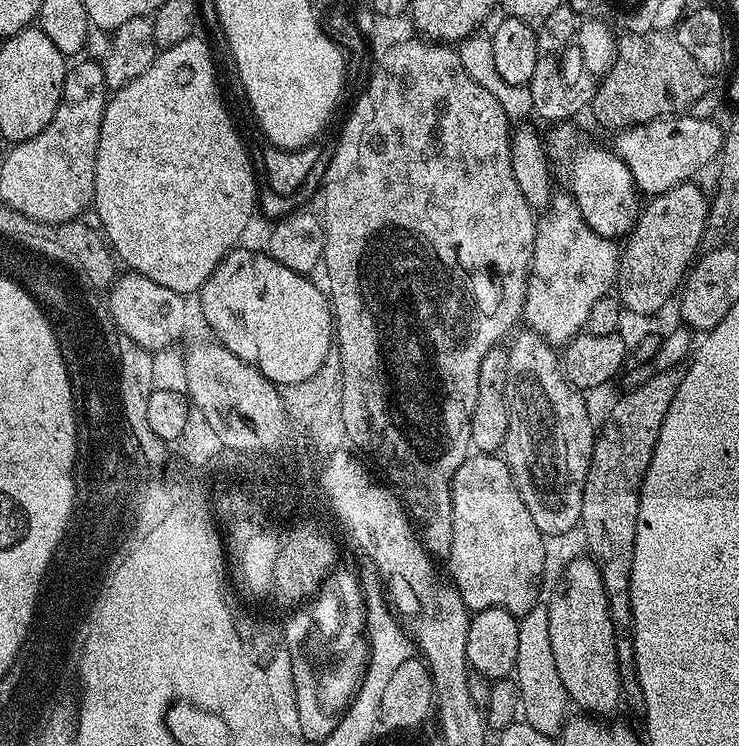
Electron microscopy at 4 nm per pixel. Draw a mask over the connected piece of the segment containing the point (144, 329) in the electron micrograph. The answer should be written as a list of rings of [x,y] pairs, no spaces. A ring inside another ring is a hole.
[[[131,270],[117,275],[108,296],[108,312],[112,315],[114,323],[120,327],[119,335],[123,338],[138,342],[138,346],[142,346],[153,354],[160,354],[163,348],[168,348],[180,335],[184,332],[184,323],[188,320],[188,308],[184,305],[185,297],[181,293],[174,290],[166,290],[166,286],[158,286],[158,282],[150,282],[150,278],[146,278],[142,274]]]

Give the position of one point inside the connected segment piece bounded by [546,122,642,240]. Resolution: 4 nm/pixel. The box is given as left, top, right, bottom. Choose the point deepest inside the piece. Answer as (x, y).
(605, 192)

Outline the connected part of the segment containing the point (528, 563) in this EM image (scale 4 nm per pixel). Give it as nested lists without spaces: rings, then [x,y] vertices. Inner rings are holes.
[[[472,454],[458,466],[452,479],[452,521],[454,538],[450,542],[450,554],[446,558],[447,575],[456,585],[462,602],[469,613],[475,614],[487,608],[501,608],[511,616],[521,618],[541,599],[540,579],[545,579],[543,546],[545,535],[534,526],[522,494],[510,474],[508,464],[500,454]]]

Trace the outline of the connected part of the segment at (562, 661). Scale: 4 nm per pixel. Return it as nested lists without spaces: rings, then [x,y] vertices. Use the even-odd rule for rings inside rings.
[[[587,555],[578,557],[570,562],[559,577],[560,585],[552,596],[552,601],[547,601],[550,622],[550,641],[553,647],[554,659],[561,675],[562,685],[568,692],[569,701],[575,703],[580,710],[597,717],[607,717],[607,712],[612,712],[622,704],[620,691],[620,675],[618,674],[618,658],[614,646],[614,630],[608,609],[608,595],[602,586],[602,574],[598,574],[598,566]]]

